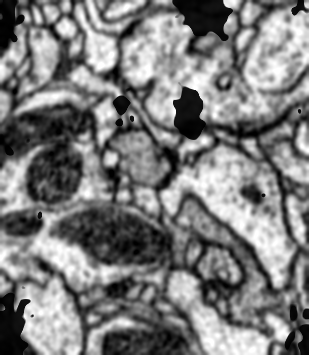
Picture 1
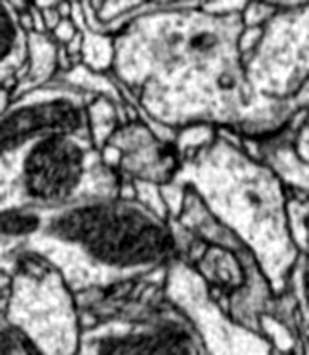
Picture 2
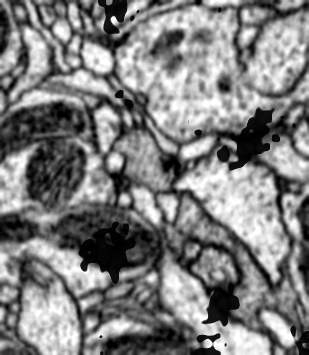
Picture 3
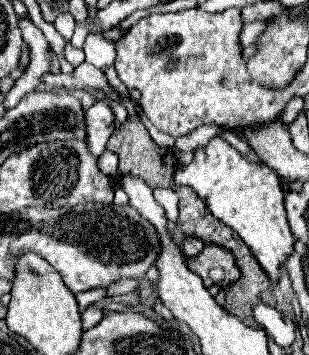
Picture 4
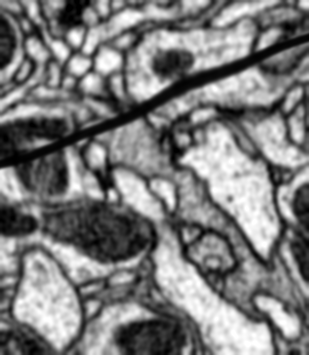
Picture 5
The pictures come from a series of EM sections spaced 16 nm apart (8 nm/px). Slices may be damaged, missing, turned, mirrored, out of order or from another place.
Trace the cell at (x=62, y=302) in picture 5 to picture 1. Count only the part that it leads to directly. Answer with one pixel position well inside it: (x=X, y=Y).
(x=47, y=317)

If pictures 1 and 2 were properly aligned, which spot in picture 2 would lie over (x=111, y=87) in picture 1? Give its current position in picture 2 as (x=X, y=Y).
(x=108, y=85)

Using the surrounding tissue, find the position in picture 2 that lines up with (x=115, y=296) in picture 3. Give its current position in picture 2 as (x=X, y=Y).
(x=117, y=296)

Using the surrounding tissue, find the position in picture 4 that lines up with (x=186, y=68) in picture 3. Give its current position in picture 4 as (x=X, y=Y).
(x=184, y=69)

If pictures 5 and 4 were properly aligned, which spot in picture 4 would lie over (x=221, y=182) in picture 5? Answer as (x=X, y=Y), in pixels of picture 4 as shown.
(x=224, y=196)

